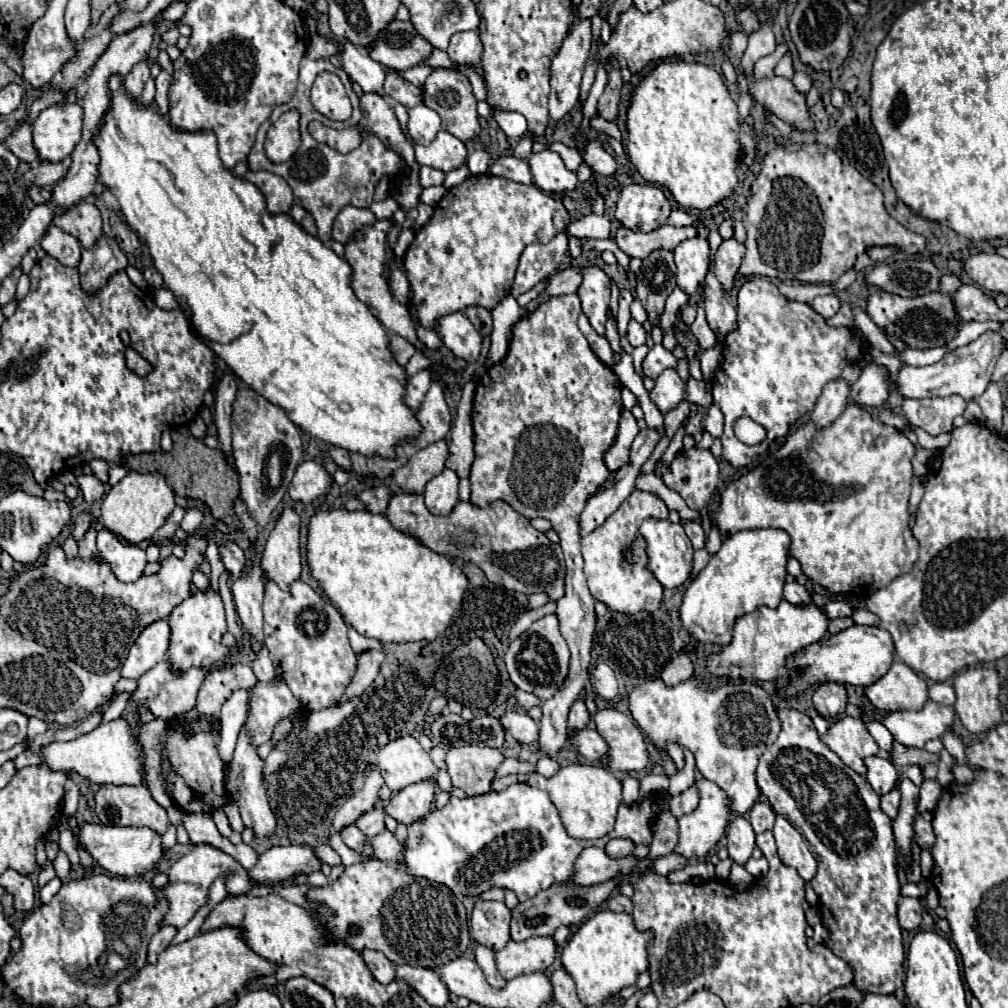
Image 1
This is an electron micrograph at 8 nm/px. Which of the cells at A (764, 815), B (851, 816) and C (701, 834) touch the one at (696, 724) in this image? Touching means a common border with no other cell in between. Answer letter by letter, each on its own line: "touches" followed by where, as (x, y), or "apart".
A: touches (752, 806)
B: touches (764, 752)
C: touches (723, 790)

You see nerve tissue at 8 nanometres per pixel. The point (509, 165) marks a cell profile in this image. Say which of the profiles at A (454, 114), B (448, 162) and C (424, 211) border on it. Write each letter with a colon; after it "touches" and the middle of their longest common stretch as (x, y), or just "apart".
A: apart
B: apart
C: apart

